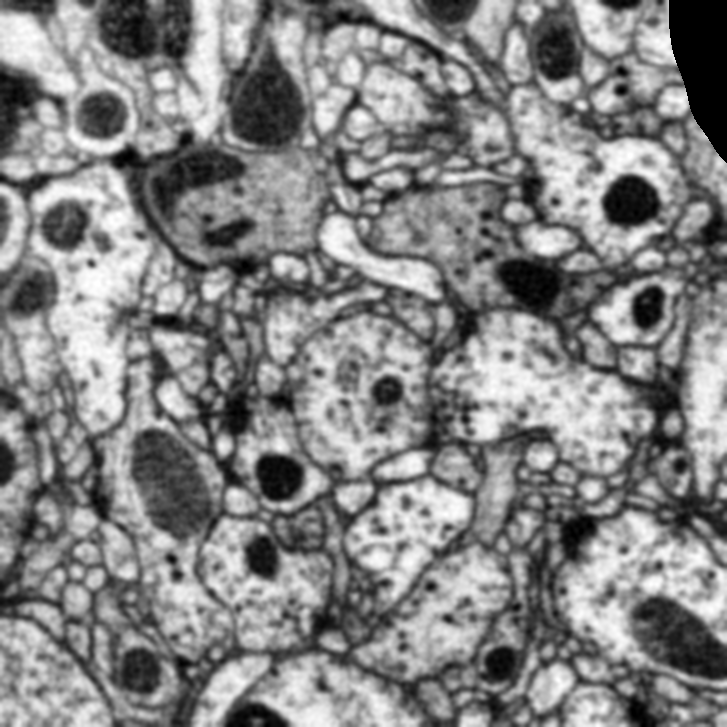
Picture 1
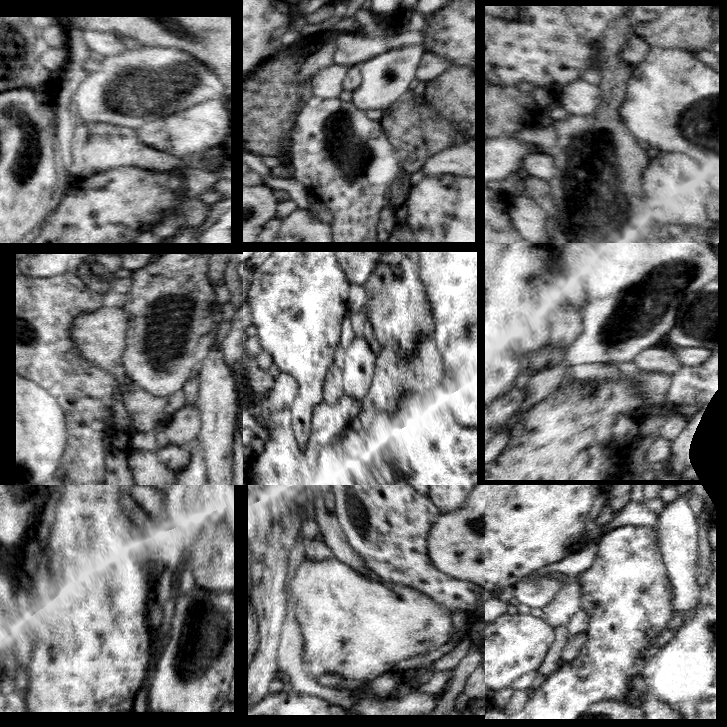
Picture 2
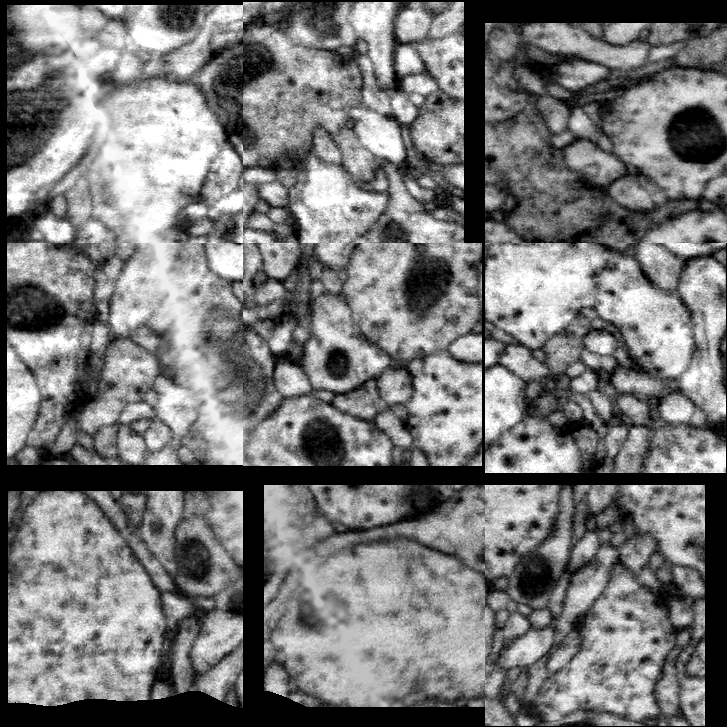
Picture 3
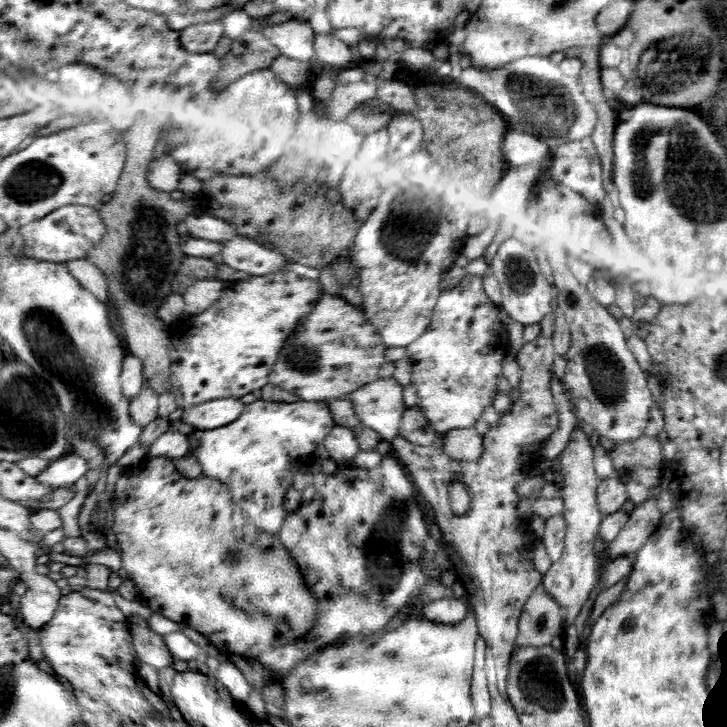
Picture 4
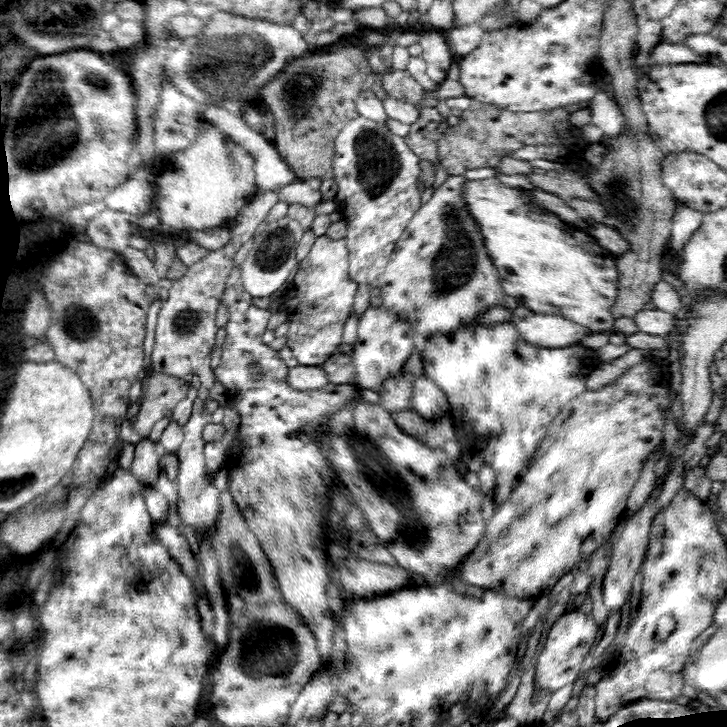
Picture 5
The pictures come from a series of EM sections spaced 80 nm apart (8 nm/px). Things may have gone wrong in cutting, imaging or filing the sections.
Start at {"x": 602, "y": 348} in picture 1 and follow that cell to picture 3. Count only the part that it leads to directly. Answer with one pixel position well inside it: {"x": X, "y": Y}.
{"x": 662, "y": 269}

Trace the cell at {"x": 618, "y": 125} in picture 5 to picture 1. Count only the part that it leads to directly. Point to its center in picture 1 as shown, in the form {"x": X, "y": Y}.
{"x": 549, "y": 243}

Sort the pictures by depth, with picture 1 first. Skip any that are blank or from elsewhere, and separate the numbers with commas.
1, 3, 5, 4, 2

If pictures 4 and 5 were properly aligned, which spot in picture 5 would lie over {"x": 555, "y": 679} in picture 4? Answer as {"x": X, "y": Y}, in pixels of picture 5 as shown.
{"x": 241, "y": 648}

